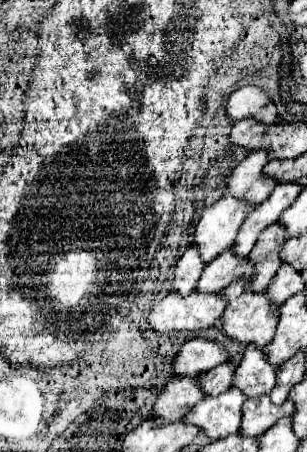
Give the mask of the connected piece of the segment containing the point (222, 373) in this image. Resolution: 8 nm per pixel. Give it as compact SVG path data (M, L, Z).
M232 361L222 363L222 365L202 373L198 377L198 383L206 391L206 395L218 395L218 393L230 389L232 379L236 377L236 369L238 369L238 363L232 363Z

